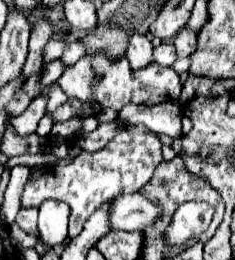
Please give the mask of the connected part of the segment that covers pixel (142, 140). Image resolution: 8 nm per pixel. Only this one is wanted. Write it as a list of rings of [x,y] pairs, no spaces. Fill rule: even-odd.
[[[126,125],[118,131],[108,145],[96,153],[82,151],[72,163],[68,165],[56,165],[46,169],[38,177],[30,177],[22,191],[22,207],[38,207],[40,201],[46,199],[58,199],[70,205],[70,235],[76,237],[86,219],[90,217],[92,209],[96,205],[116,199],[124,193],[136,193],[140,191],[154,175],[154,169],[162,163],[162,143],[160,139],[144,129],[144,125]]]

